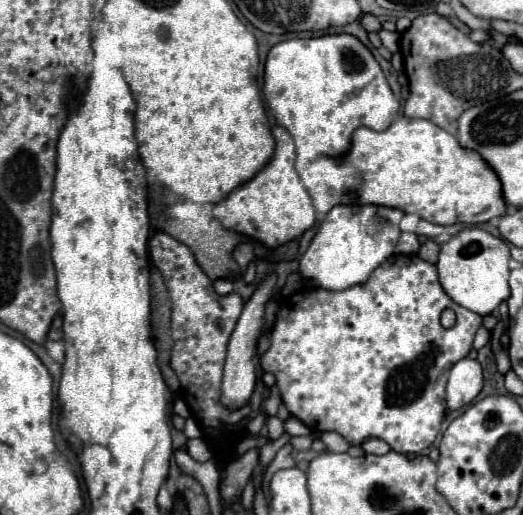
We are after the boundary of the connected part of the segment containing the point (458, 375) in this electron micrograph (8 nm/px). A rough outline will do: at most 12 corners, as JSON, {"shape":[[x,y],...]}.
{"shape":[[459,360],[447,382],[447,408],[457,410],[477,398],[483,368]]}

